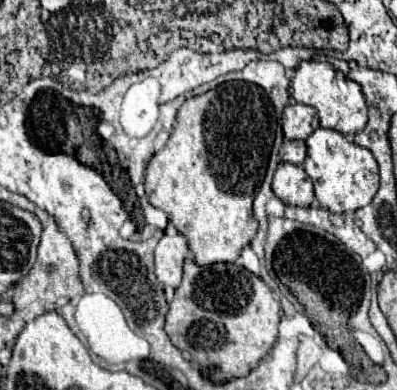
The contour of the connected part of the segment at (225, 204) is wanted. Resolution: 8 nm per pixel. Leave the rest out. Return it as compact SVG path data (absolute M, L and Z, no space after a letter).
M229 81L199 97L191 97L177 111L177 123L165 149L159 151L147 165L145 195L147 201L153 207L163 209L175 229L185 235L197 265L235 263L241 249L253 241L257 221L253 217L251 203L267 171L275 129L277 119L269 97L261 87L245 81Z

